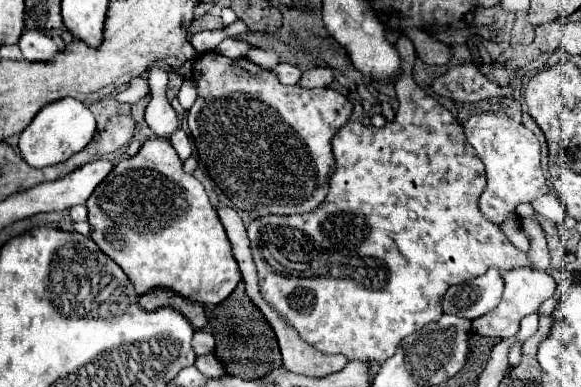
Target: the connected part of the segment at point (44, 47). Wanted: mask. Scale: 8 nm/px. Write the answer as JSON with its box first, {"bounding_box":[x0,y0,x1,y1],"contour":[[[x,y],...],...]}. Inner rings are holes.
{"bounding_box":[19,31,59,63],"contour":[[[25,31],[19,39],[19,49],[27,61],[35,63],[53,61],[59,55],[59,49],[53,43],[53,39],[37,31]]]}

